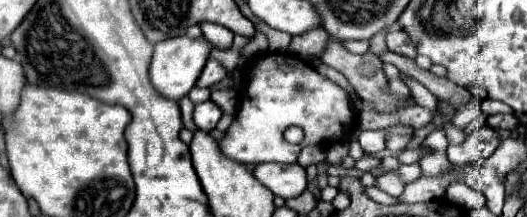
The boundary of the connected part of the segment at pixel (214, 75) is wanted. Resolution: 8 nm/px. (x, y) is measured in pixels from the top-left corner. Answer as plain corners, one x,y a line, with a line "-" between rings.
208,58
208,62
206,62
206,66
204,66
204,70
202,70
196,86
198,88
210,88
210,86
218,84
224,76
226,76
226,70
214,58

